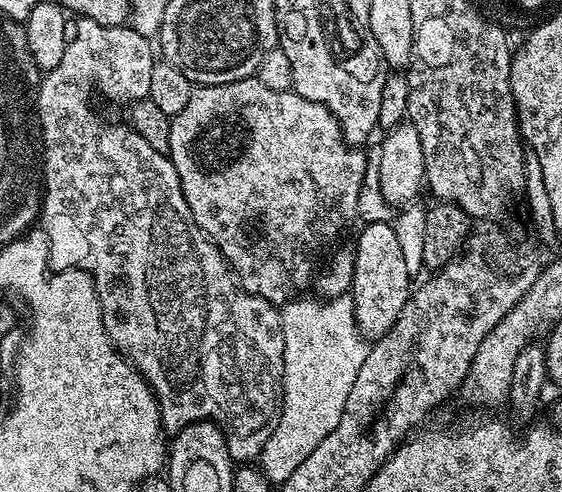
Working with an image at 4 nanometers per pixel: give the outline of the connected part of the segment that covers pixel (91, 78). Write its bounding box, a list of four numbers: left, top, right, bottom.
[39,17,283,461]

